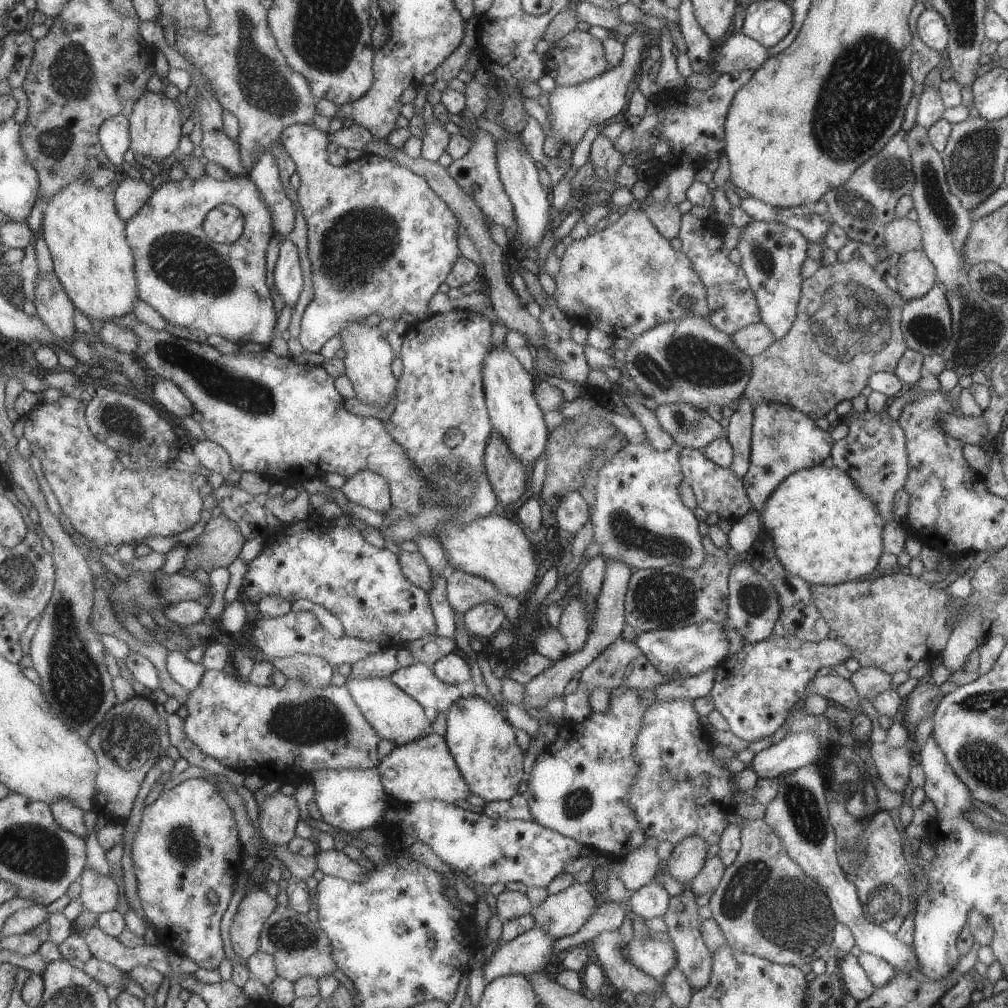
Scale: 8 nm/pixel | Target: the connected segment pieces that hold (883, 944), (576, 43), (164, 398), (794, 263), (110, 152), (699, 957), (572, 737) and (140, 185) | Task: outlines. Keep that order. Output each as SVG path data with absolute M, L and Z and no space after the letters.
M815 764L805 765L777 779L777 792L765 805L762 819L773 829L787 856L802 868L805 876L811 877L824 890L836 922L847 926L859 950L880 956L895 970L918 970L911 946L908 947L898 941L895 935L864 919L856 888L846 878L836 859L836 838L828 819L826 788L820 770Z
M578 30L550 44L541 58L545 74L553 78L555 85L576 85L610 67L603 57L600 41Z
M163 379L154 383L150 394L158 400L167 410L179 418L187 418L195 414L195 405L189 395L175 382Z
M752 220L740 230L736 245L741 258L741 270L747 277L756 298L761 322L771 331L773 341L789 330L796 317L802 276L800 264L807 258L808 240L797 230L777 223Z
M117 115L108 118L100 128L100 139L107 156L117 167L125 167L125 152L131 150L130 117Z
M683 883L681 894L672 896L669 899L666 911L662 915L666 926L666 932L671 939L671 945L676 952L676 965L685 975L691 988L700 989L707 984L712 967L712 954L702 941L699 932L700 916L697 913L697 904L695 903L696 894L691 890L688 884Z
M714 669L706 670L697 676L683 677L681 680L665 681L652 689L609 690L609 708L605 712L593 712L581 722L564 720L558 727L556 739L548 744L534 759L529 780L525 780L524 792L530 817L542 827L555 831L564 837L576 840L583 847L593 852L605 854L611 860L623 859L629 851L640 846L646 839L626 797L638 764L634 759L633 743L637 736L643 713L657 701L673 699L695 700L706 697L713 684Z
M128 170L128 177L114 191L118 211L125 222L131 220L149 202L156 190L151 182L143 180L135 170Z

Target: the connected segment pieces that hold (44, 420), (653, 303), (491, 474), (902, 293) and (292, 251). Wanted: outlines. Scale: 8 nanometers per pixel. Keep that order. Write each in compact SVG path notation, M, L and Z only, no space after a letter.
M63 395L53 403L39 404L23 418L23 423L23 436L30 444L33 454L41 460L43 473L63 514L90 545L107 551L117 549L123 544L136 547L141 545L141 540L145 538L175 536L193 528L199 522L199 514L203 510L203 498L199 496L199 488L203 484L207 486L207 480L203 476L197 476L194 470L165 468L134 471L127 468L121 462L118 452L93 434L86 415L86 405L79 399Z
M639 208L626 210L616 222L601 231L582 239L567 240L560 259L560 269L553 278L555 292L552 296L571 323L599 329L613 338L632 339L659 323L681 320L688 313L687 309L679 306L683 295L692 300L691 314L708 318L706 290L691 268L690 260L683 251L676 251L669 245L669 241L657 232L649 217Z
M495 430L486 440L483 458L485 476L498 498L499 506L506 508L515 504L526 489L528 474L525 474L525 465L511 454L504 438Z
M907 251L896 263L899 296L905 301L921 298L936 283L936 272L923 251Z
M284 237L278 245L278 257L274 264L274 285L283 298L284 306L294 308L303 282L297 247Z

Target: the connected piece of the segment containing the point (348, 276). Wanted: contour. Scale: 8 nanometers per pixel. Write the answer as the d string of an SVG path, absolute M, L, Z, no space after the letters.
M295 123L281 131L278 140L281 141L282 148L292 158L295 163L296 172L300 176L300 185L296 190L298 194L298 203L304 214L306 224L306 241L308 246L308 259L310 262L310 272L312 280L312 289L314 292L313 298L304 308L301 320L300 331L298 335L299 344L304 351L318 353L319 349L329 338L336 336L341 327L353 321L364 320L365 317L373 312L376 312L381 319L397 320L404 312L412 314L414 320L422 321L426 315L426 306L429 298L435 294L439 284L444 282L445 277L449 274L453 263L459 256L457 249L457 240L462 236L458 220L454 217L453 212L449 207L429 188L426 180L408 168L397 164L395 161L390 161L388 158L383 158L377 155L372 155L367 152L357 159L346 161L340 166L333 166L327 162L327 131L319 131L312 123Z

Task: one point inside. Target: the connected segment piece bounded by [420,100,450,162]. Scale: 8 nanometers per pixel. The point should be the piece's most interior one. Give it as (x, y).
(434, 143)

